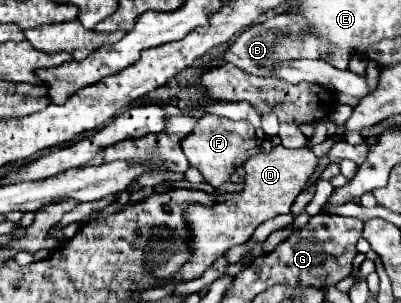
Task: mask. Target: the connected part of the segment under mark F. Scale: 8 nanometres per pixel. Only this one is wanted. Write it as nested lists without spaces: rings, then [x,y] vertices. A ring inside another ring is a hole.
[[[206,114],[198,120],[192,134],[182,140],[182,150],[184,150],[190,166],[198,168],[210,186],[218,188],[220,184],[232,180],[232,176],[236,172],[236,156],[240,152],[254,150],[256,144],[258,144],[258,136],[256,136],[256,130],[252,124],[234,122],[234,120],[228,120],[222,116]]]

